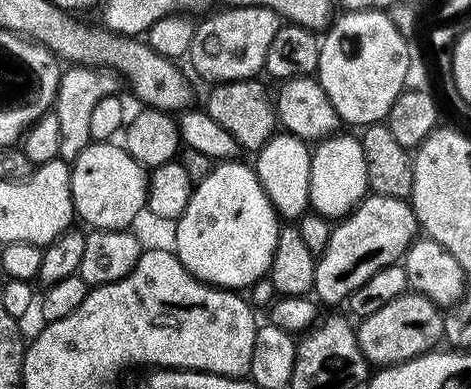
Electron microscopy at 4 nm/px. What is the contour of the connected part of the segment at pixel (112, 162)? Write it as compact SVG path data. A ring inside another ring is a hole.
M90 141L79 156L69 167L69 183L71 184L71 200L73 201L73 212L78 219L86 222L87 227L93 230L126 230L130 229L132 221L139 211L145 208L147 200L147 188L149 187L149 176L146 167L139 165L131 155L126 152L124 145L116 141L108 142Z

